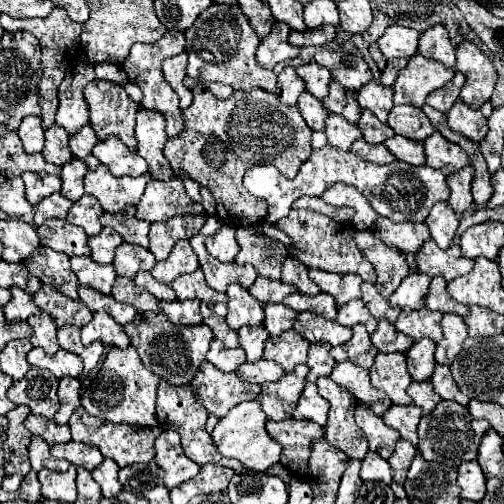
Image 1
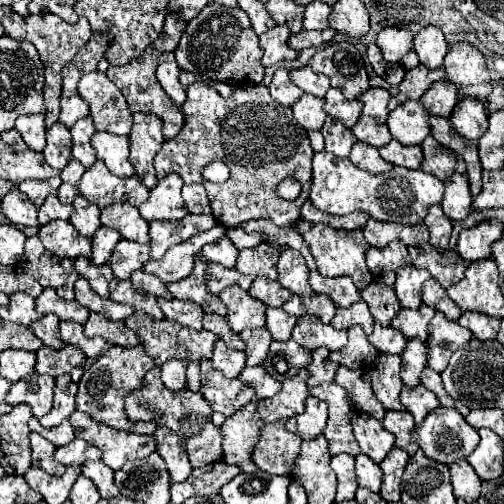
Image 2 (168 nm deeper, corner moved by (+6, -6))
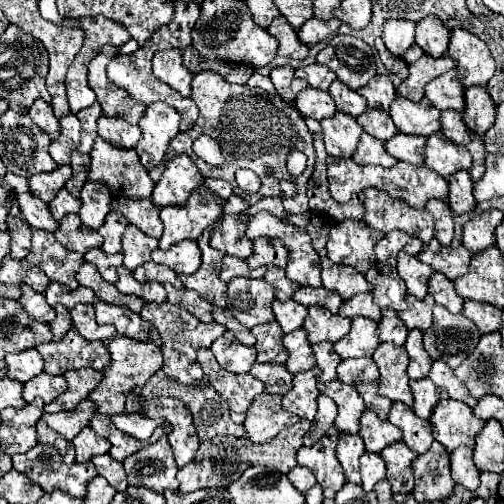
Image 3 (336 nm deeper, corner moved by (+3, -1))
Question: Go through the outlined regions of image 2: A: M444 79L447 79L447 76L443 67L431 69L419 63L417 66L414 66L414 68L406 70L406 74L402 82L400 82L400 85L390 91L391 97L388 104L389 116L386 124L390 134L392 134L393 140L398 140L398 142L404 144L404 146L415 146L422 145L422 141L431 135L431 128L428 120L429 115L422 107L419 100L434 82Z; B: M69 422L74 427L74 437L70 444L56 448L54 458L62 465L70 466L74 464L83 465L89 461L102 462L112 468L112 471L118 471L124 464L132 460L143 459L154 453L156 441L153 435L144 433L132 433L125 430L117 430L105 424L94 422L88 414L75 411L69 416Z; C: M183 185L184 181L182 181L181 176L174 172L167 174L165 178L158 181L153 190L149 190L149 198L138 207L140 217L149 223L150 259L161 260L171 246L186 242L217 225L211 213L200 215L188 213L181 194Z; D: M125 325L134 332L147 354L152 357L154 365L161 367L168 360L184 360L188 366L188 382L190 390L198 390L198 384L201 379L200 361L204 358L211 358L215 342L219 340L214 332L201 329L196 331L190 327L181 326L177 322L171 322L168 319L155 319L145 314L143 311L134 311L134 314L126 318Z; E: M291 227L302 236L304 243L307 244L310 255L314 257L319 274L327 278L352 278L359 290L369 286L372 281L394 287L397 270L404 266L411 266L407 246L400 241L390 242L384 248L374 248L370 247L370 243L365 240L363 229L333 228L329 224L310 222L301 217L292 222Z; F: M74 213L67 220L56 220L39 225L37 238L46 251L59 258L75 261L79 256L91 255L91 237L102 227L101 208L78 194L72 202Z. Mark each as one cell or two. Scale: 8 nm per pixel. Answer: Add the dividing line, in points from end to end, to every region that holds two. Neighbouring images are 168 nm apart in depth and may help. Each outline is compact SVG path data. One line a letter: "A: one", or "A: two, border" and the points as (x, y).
A: two, border (418, 100), (406, 100), (389, 111)
B: two, border (75, 438), (80, 437), (95, 445), (101, 451), (101, 458)
C: two, border (188, 213), (180, 219), (158, 219), (148, 222)
D: one
E: two, border (371, 247), (364, 254), (364, 259), (373, 280)
F: two, border (69, 221), (79, 233), (90, 238)

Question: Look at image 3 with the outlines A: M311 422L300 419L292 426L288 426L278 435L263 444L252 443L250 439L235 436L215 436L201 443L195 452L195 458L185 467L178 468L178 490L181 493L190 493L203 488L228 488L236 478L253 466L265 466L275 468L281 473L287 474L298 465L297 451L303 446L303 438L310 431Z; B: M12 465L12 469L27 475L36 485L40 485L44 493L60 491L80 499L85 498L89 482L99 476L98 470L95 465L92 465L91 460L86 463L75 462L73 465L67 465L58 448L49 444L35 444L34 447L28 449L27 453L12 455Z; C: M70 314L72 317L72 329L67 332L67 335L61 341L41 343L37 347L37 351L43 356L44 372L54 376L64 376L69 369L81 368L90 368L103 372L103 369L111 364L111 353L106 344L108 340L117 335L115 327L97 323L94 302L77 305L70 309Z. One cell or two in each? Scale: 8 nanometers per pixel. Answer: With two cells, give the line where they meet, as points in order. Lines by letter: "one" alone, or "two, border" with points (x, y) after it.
A: one
B: one
C: two, border (72, 326), (85, 338), (89, 340), (100, 339), (106, 343)

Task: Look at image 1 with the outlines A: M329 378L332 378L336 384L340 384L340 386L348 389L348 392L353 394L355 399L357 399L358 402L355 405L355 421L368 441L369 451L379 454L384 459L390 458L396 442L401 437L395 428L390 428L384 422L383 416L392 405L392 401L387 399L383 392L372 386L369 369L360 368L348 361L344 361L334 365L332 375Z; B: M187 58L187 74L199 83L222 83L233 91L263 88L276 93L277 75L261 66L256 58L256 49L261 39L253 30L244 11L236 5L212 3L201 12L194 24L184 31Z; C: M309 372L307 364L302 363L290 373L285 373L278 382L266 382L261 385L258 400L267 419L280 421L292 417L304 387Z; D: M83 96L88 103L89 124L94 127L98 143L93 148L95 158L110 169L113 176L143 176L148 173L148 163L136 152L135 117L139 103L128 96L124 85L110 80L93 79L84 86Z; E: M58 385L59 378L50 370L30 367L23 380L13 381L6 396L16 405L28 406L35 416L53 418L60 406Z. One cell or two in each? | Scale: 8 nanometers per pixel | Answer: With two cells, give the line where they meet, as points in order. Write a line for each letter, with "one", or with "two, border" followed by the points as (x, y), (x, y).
A: two, border (358, 402), (365, 403), (382, 417)
B: one
C: one
D: two, border (99, 141), (108, 135), (117, 135), (135, 151)
E: one

